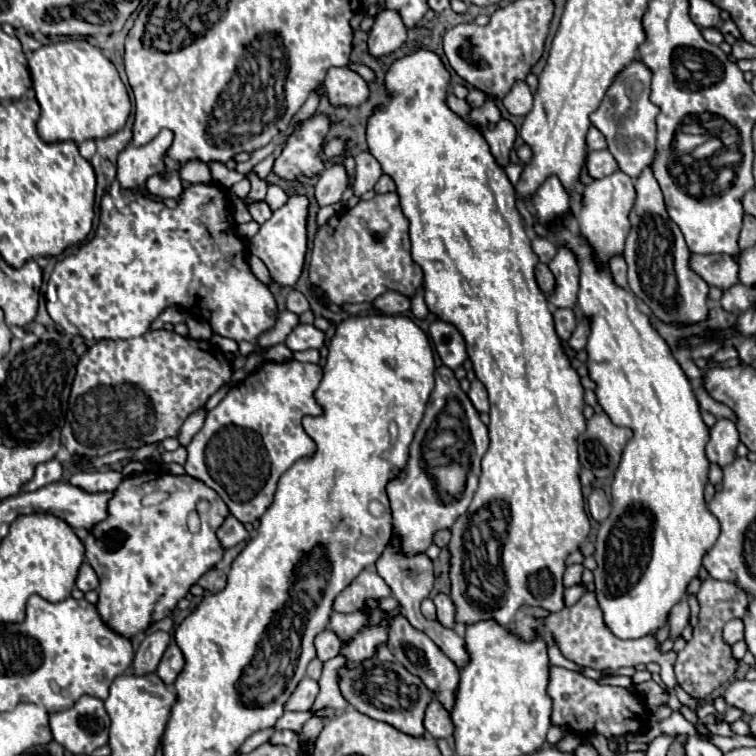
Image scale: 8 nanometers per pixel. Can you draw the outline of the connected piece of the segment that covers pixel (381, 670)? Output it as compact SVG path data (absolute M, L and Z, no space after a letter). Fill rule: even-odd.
M371 658L353 670L347 670L343 666L339 670L339 676L341 676L341 684L339 684L341 694L361 714L379 722L387 722L399 732L405 732L415 738L421 738L425 734L423 712L427 704L433 700L433 696L423 686L423 682L417 676L409 674L399 662L381 662L377 658Z

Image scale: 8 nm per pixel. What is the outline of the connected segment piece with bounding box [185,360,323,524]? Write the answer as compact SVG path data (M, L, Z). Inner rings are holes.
M297 360L281 364L265 362L255 374L227 392L227 396L207 414L203 428L187 446L189 458L185 462L185 472L213 488L241 524L249 524L261 518L271 506L281 474L289 470L295 460L311 456L311 438L305 436L301 420L303 416L323 414L323 408L315 400L315 390L319 388L321 378L323 370L319 364L303 364Z

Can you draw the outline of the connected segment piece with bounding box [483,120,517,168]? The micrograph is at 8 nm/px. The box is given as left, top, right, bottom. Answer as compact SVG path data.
M499 120L497 128L485 132L483 136L485 136L497 164L501 168L505 168L509 164L509 152L513 148L513 142L515 142L515 136L517 136L517 130L513 128L513 124L509 120Z

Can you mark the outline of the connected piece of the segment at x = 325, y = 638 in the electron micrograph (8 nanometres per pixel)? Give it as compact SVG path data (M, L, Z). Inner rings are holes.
M323 630L317 638L315 638L315 648L317 648L317 658L321 662L327 662L331 658L335 658L339 654L339 646L341 640L337 638L337 634L333 630Z

